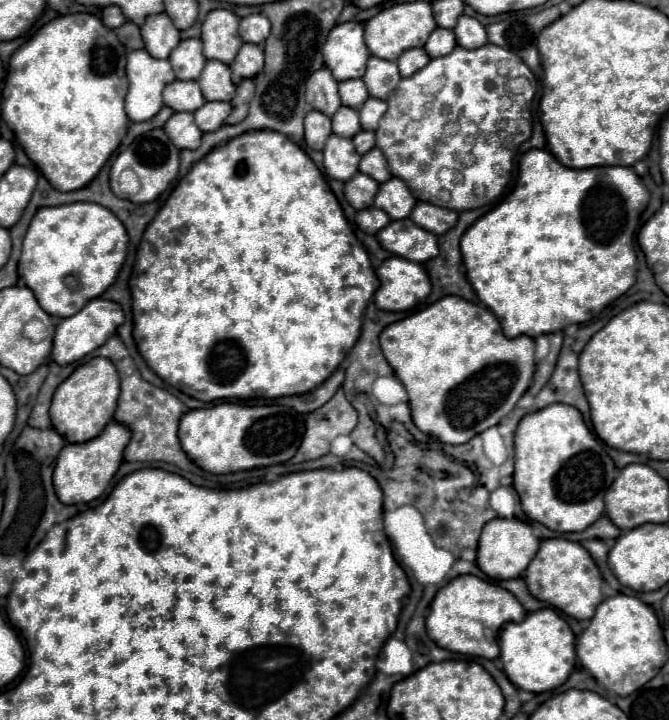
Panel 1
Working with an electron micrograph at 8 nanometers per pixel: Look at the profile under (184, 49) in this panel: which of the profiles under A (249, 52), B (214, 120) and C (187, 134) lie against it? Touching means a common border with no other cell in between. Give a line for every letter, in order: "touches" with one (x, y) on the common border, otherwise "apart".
A: apart
B: apart
C: apart

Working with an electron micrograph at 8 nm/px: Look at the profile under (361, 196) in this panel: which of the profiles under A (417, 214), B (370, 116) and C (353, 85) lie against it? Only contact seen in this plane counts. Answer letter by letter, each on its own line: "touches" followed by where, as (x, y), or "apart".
A: apart
B: apart
C: apart

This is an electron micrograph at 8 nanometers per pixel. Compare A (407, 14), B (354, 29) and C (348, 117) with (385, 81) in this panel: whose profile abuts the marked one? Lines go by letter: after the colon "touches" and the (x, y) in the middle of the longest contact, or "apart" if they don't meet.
A: touches (383, 58)
B: touches (365, 66)
C: apart

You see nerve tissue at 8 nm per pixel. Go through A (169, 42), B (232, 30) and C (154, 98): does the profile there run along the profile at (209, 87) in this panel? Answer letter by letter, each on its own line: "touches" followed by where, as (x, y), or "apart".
A: apart
B: touches (219, 60)
C: apart

